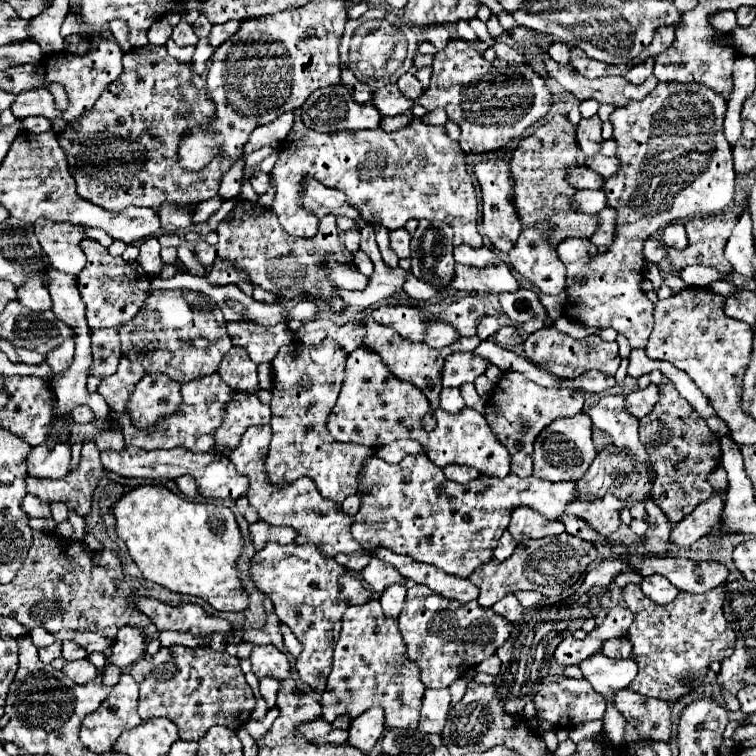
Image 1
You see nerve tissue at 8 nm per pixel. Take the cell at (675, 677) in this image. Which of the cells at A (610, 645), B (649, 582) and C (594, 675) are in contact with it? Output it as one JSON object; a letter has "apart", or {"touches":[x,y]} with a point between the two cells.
{"A":{"touches":[630,643]},"B":{"touches":[654,600]},"C":{"touches":[637,670]}}

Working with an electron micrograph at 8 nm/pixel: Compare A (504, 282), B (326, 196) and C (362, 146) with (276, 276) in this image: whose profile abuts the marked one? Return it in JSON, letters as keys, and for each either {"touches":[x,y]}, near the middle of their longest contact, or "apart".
{"A":"apart","B":{"touches":[327,215]},"C":{"touches":[291,233]}}

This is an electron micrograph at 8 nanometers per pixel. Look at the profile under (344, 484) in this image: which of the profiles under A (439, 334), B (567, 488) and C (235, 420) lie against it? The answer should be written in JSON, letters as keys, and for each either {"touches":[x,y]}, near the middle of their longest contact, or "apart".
{"A":"apart","B":{"touches":[360,472]},"C":{"touches":[271,413]}}

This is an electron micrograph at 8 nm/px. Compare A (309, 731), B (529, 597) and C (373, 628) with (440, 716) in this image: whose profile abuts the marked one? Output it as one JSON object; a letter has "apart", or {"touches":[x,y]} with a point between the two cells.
{"A":"apart","B":"apart","C":{"touches":[420,708]}}

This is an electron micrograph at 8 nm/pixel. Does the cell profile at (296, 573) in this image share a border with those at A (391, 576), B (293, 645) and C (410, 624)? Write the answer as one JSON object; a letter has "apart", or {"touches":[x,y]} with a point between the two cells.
{"A":{"touches":[366,585]},"B":{"touches":[294,635]},"C":"apart"}

